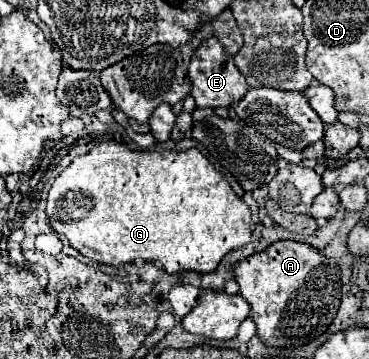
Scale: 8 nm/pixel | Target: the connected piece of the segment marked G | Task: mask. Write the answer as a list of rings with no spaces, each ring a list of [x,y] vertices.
[[[103,141],[99,145],[95,145],[87,155],[79,155],[71,161],[71,165],[55,179],[49,197],[47,197],[47,215],[51,221],[51,227],[61,235],[67,237],[71,247],[75,247],[81,255],[105,263],[105,265],[123,265],[123,263],[131,263],[135,259],[143,259],[143,261],[155,261],[161,263],[161,267],[167,273],[177,273],[177,271],[201,271],[201,273],[209,273],[215,271],[219,261],[233,249],[241,249],[249,243],[251,239],[251,211],[249,207],[233,193],[231,185],[223,179],[223,175],[209,163],[207,157],[201,155],[199,149],[189,149],[189,151],[131,151],[125,143],[117,143],[117,141]]]

